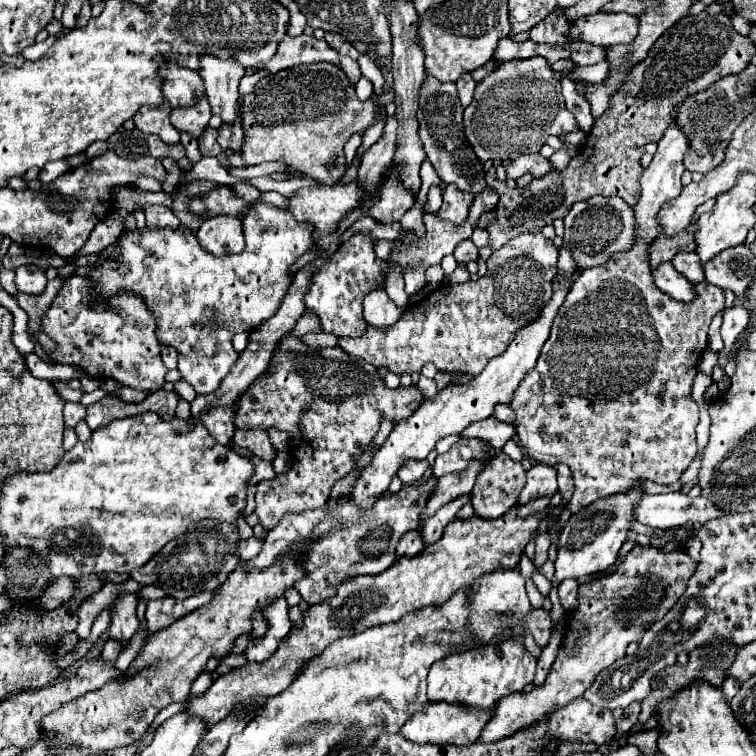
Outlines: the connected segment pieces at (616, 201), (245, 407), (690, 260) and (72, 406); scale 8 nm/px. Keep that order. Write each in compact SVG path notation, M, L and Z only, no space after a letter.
M594 195L588 201L578 201L572 205L564 217L564 245L570 249L572 259L578 267L588 269L594 265L606 265L610 257L622 249L630 249L636 237L634 209L626 205L620 197L602 197Z
M286 333L272 351L272 359L268 369L258 375L250 389L240 397L238 411L234 415L236 429L278 429L288 433L291 439L292 465L286 473L276 475L274 479L266 479L256 483L256 509L264 529L274 529L278 521L292 513L304 513L308 509L320 509L334 487L336 481L344 479L350 471L356 469L356 459L368 451L372 439L380 429L380 421L388 419L394 423L406 421L414 411L424 403L424 393L416 385L388 389L384 379L378 375L378 369L368 361L358 361L358 357L350 357L342 347L328 347L326 353L306 345L298 335Z
M676 253L670 263L672 263L688 281L692 281L692 283L704 281L704 271L702 271L702 265L700 265L700 259L698 259L696 253Z
M66 403L64 405L64 423L66 425L70 425L70 427L76 427L76 423L80 421L80 419L84 419L84 415L86 415L86 407L82 407L80 403Z

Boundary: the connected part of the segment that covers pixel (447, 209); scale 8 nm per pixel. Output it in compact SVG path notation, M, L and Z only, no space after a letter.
M446 185L442 189L442 199L444 199L444 203L436 215L454 225L462 225L462 221L466 221L466 217L468 217L468 209L470 209L474 197L470 193L458 191L454 185Z

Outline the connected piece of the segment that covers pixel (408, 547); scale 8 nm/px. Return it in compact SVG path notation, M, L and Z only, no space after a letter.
M414 529L414 531L408 531L402 535L398 547L396 547L396 555L398 557L414 557L418 553L422 553L424 549L424 541L422 541L422 533L420 529Z

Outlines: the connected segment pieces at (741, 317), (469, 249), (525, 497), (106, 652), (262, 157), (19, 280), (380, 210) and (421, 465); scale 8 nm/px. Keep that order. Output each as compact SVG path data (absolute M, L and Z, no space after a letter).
M734 305L730 309L726 309L724 313L724 323L720 327L720 333L722 333L722 339L724 339L724 345L726 349L732 349L738 335L746 329L748 325L748 319L750 319L750 313L742 307L742 305Z
M462 241L456 251L454 251L454 257L458 263L470 263L474 259L478 259L478 247L472 243L472 241Z
M536 463L528 471L528 481L526 481L526 487L520 491L518 503L530 503L538 497L552 497L556 491L558 491L556 469L552 465Z
M108 639L108 641L104 643L104 649L102 649L102 655L100 655L100 657L102 657L106 663L114 663L114 661L116 661L116 657L118 657L118 653L120 653L118 645L116 645L114 641L110 641L110 639Z
M318 63L318 65L282 69L276 75L266 75L264 79L260 79L254 91L244 97L242 125L246 141L242 145L242 157L246 165L256 165L264 161L282 161L288 165L288 175L298 171L322 185L336 185L338 179L346 173L346 159L342 151L346 141L354 133L364 133L370 125L374 125L380 109L392 101L394 101L394 89L384 89L382 93L374 93L374 97L368 101L358 101L354 85L338 65Z
M20 265L16 269L16 287L30 295L42 295L46 289L46 273L36 265Z
M394 171L386 173L386 183L382 187L382 195L380 201L376 205L372 205L370 209L370 217L374 217L380 223L392 223L392 221L400 221L400 217L414 205L416 197L400 187L400 181L396 177Z
M406 461L404 467L398 471L398 477L402 479L404 485L412 485L414 481L422 479L422 475L426 473L428 469L428 461Z

